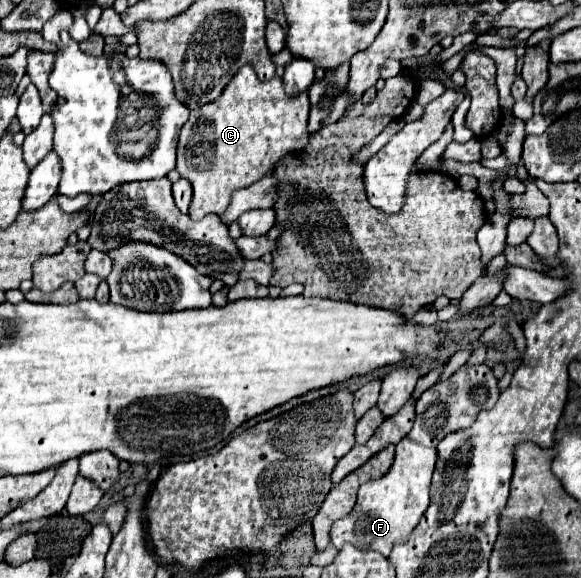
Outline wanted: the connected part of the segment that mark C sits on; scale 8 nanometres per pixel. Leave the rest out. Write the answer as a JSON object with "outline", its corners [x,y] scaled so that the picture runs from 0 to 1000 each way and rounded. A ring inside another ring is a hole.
{"outline":[[[418,114],[370,176],[329,190],[312,225],[305,294],[332,322],[325,374],[332,381],[346,381],[356,370],[380,374],[404,329],[449,311],[491,266],[518,263],[532,242],[528,204],[528,163],[494,170],[484,135],[473,131],[463,142],[446,142],[435,118]]]}

